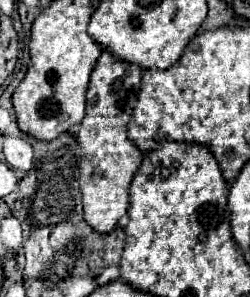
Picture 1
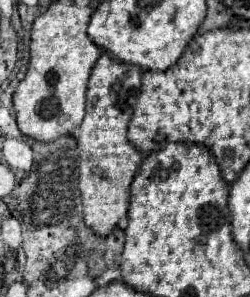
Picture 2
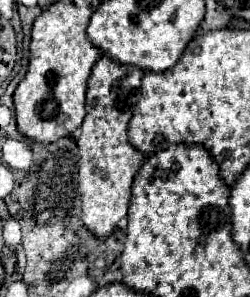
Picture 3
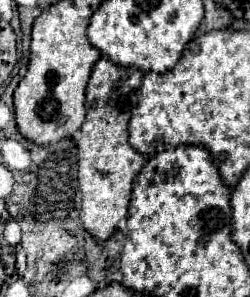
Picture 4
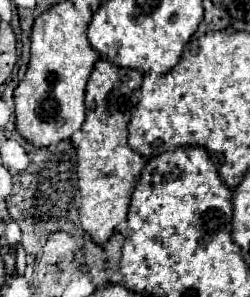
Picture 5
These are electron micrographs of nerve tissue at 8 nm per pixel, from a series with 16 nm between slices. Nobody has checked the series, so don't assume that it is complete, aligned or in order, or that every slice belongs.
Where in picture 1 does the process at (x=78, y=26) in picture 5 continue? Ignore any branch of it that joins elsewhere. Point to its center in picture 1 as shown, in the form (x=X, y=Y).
(x=49, y=101)

